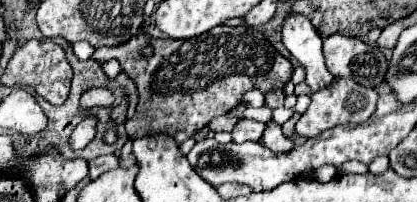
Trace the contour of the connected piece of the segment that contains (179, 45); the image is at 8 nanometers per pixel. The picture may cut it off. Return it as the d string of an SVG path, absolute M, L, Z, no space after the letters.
M219 25L191 39L155 39L151 41L155 53L149 59L137 53L141 45L143 37L137 35L123 45L99 47L93 53L93 59L101 63L119 59L121 69L139 89L137 113L125 123L131 139L163 133L177 143L183 143L213 117L225 115L237 107L245 91L281 91L293 75L293 65L263 37L261 31L247 25Z

